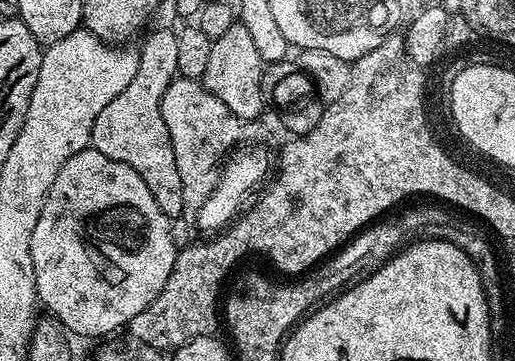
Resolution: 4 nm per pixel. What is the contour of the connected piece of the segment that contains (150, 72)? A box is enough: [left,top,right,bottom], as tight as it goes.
[90,26,183,218]

